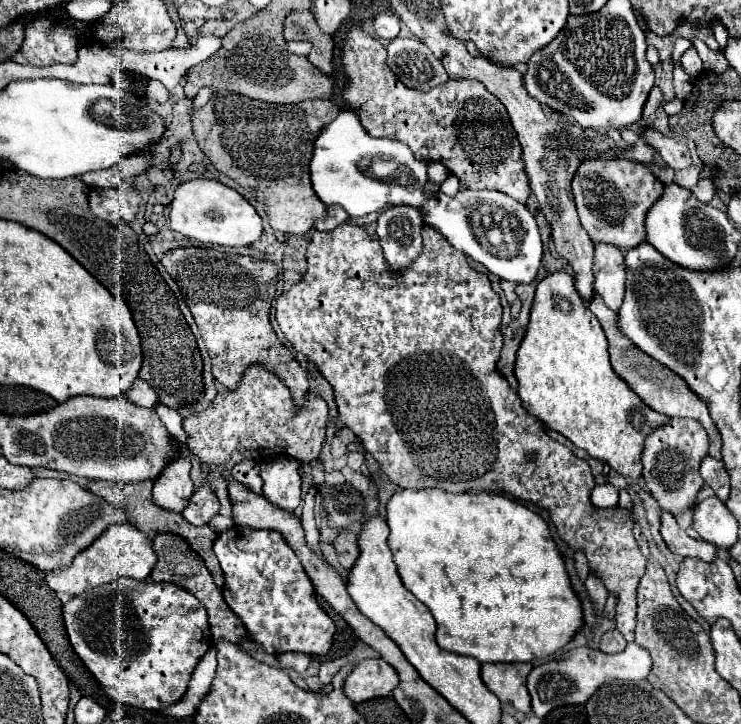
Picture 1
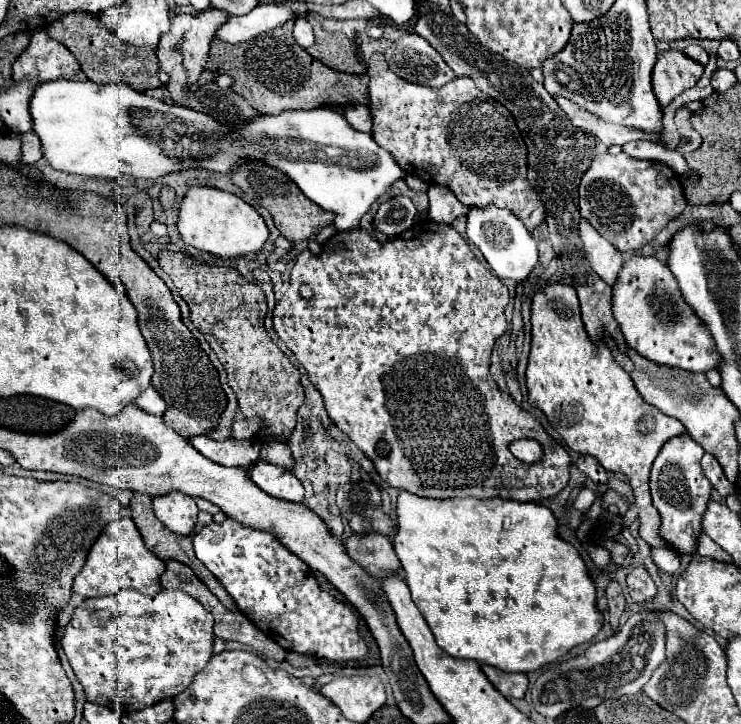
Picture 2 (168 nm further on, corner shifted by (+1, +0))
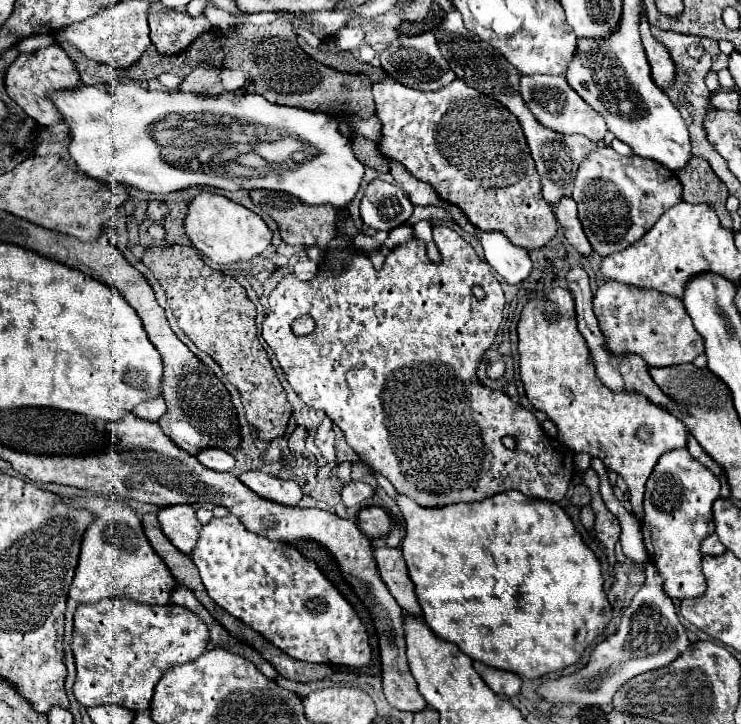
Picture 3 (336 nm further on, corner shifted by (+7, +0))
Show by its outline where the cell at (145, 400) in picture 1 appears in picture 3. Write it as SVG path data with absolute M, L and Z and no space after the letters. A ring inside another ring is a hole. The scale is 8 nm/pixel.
M157 396L157 398L153 398L153 400L145 400L143 404L137 404L131 412L133 412L135 416L139 416L139 418L157 422L157 420L165 414L165 400L163 400L161 396Z

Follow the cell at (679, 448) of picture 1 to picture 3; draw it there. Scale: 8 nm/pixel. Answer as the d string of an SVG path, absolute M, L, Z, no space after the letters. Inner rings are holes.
M677 448L677 450L669 450L667 454L663 454L649 480L647 480L647 488L645 488L645 516L643 516L643 542L647 548L649 558L657 564L659 572L665 578L665 592L669 598L697 598L705 592L705 576L701 572L701 552L699 552L699 544L705 536L713 534L713 520L711 520L711 504L713 500L719 498L719 480L707 470L703 468L703 464L695 462L695 458L691 458L691 454L687 452L687 448ZM699 518L705 518L705 528L695 528L695 522Z

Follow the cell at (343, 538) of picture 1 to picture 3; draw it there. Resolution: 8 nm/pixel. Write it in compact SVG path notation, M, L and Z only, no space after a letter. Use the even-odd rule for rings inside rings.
M373 548L377 570L381 580L387 584L391 596L397 600L397 604L411 616L421 616L421 608L417 604L417 598L413 596L413 586L407 574L405 560L401 556L399 548Z

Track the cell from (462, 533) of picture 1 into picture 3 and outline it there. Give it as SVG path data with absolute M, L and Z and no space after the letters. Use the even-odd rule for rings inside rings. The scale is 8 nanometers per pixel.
M375 474L375 478L401 508L405 518L401 552L415 584L423 620L441 640L457 644L469 658L491 668L539 678L575 664L583 650L605 630L611 620L611 606L603 592L599 560L583 544L559 504L527 498L519 492L503 492L481 502L423 508L399 494L381 474Z

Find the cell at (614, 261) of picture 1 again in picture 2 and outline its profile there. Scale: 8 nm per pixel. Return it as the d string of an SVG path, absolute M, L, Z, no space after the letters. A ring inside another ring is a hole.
M583 218L579 220L579 236L583 240L585 258L589 260L595 274L603 282L613 286L613 282L617 280L617 272L621 270L621 264L623 264L621 252L613 248L613 244L609 244L603 236L599 236L597 230L589 226L589 222Z

